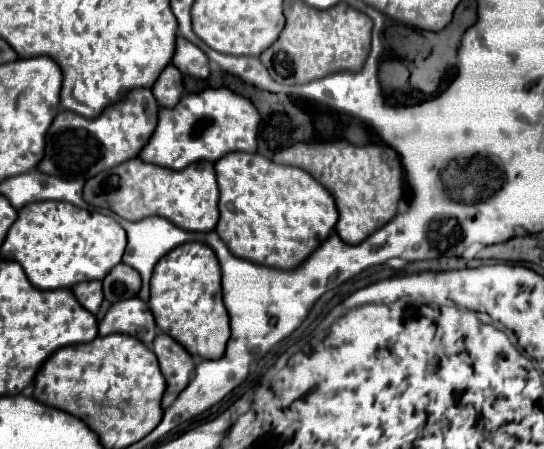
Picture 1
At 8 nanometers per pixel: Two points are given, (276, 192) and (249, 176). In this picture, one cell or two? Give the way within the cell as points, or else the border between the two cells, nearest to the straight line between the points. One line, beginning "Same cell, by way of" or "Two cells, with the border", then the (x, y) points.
Same cell, by way of (267, 191), (252, 184)

